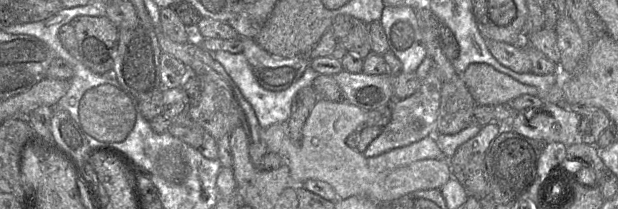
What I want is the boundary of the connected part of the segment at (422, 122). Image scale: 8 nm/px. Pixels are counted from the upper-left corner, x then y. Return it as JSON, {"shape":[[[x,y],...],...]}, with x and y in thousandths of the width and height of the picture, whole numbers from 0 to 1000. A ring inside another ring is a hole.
{"shape":[[[691,268],[676,321],[673,349],[684,388],[683,411],[667,459],[649,478],[638,478],[631,498],[634,531],[633,579],[591,718],[587,737],[592,756],[612,746],[638,708],[663,694],[702,636],[704,584],[712,517],[717,397],[699,330],[697,287]]]}

